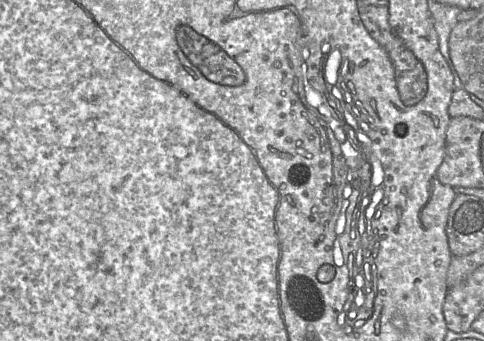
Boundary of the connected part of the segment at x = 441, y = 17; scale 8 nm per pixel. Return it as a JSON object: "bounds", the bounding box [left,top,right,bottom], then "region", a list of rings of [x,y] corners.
{"bounds":[428,1,461,71],"region":[[[428,1],[429,11],[431,13],[434,28],[438,34],[439,49],[445,58],[451,71],[456,71],[450,57],[449,37],[452,29],[459,22],[457,17],[461,8],[442,4],[435,1]]]}

